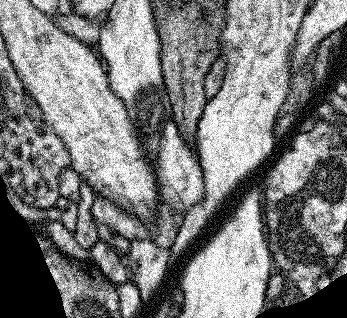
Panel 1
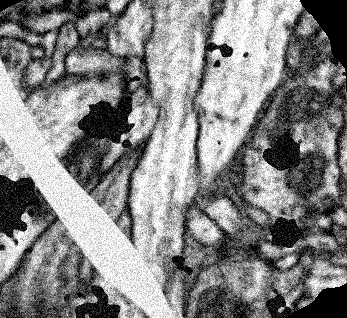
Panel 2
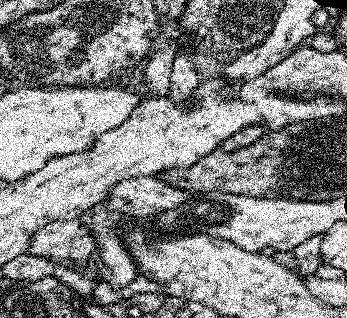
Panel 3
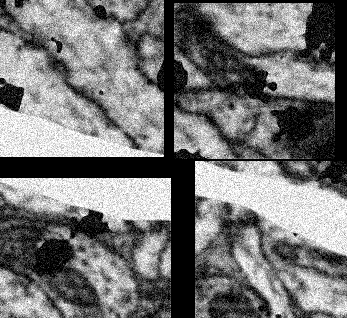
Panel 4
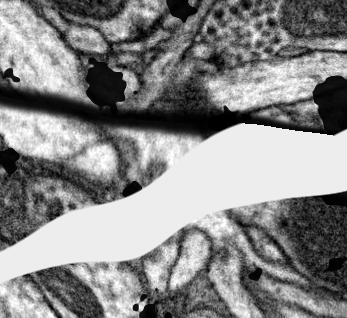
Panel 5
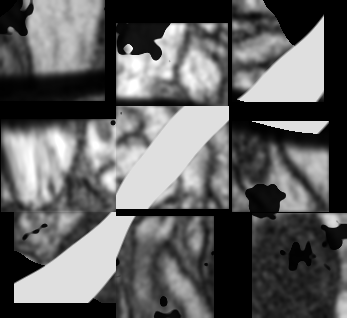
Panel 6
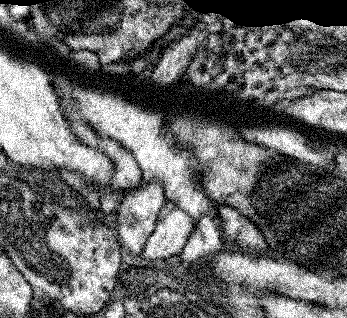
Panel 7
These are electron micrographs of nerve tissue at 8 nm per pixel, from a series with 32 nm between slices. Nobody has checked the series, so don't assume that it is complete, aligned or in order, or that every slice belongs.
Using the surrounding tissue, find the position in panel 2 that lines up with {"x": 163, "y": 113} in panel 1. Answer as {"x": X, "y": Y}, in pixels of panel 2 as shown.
{"x": 90, "y": 178}

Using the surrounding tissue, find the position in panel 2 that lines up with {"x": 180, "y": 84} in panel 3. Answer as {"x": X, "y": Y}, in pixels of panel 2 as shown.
{"x": 195, "y": 221}

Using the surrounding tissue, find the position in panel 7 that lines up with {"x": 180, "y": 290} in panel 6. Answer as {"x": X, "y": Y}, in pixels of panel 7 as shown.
{"x": 261, "y": 274}

